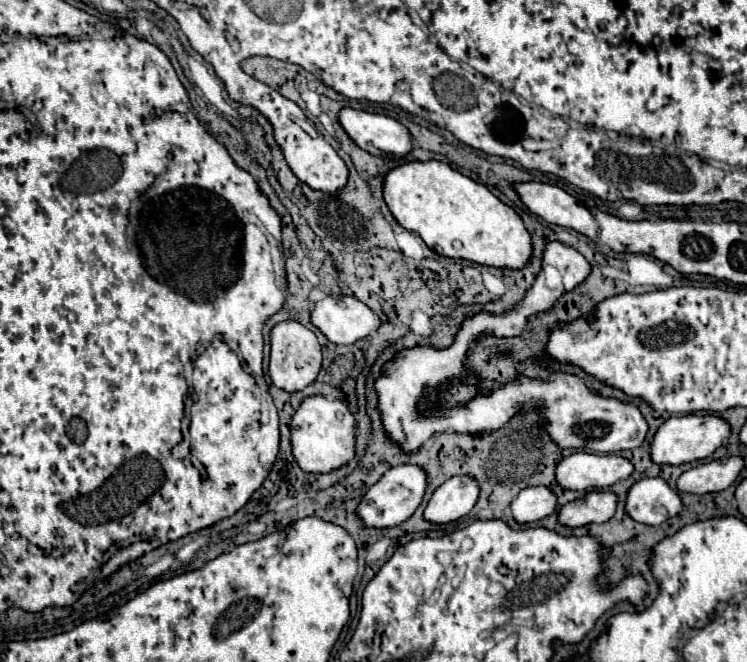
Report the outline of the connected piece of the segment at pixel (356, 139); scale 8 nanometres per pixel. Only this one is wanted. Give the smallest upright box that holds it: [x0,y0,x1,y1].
[339,107,411,157]

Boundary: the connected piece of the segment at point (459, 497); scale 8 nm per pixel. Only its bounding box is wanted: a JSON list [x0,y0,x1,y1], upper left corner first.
[423,477,479,523]

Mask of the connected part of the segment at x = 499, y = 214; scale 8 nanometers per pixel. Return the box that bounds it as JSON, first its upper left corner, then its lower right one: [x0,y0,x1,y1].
[383,161,531,269]

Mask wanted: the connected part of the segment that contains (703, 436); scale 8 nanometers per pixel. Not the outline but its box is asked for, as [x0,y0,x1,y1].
[649,415,729,465]

